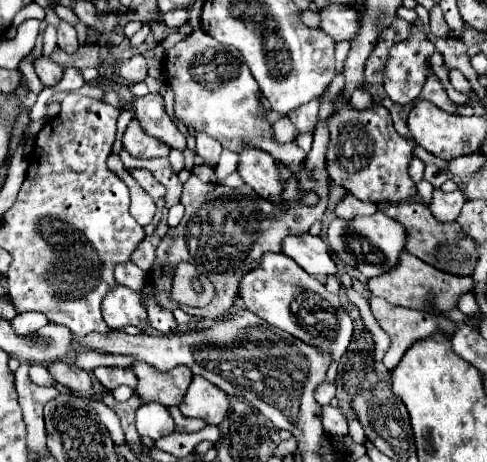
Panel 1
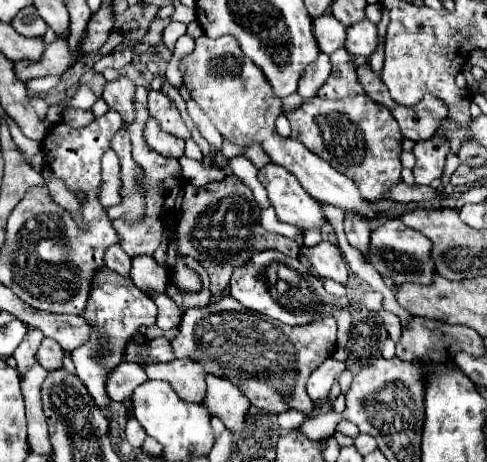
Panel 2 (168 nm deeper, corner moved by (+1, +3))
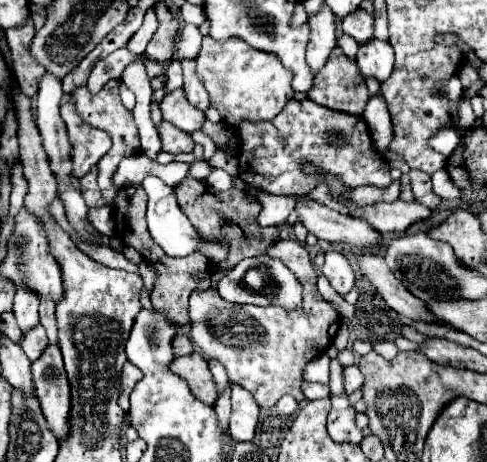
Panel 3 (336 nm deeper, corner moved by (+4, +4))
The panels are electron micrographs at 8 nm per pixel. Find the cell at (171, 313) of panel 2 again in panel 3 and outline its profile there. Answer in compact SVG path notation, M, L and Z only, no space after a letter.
M142 262L138 266L138 272L140 272L142 280L144 280L144 286L148 288L148 294L152 294L152 288L156 284L156 270L154 270L154 266L150 262Z

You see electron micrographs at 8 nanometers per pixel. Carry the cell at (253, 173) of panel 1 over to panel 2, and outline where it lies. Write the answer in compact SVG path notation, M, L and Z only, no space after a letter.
M269 163L259 171L259 181L267 189L269 201L273 203L281 221L291 223L303 231L321 229L327 223L321 203L315 201L287 169Z

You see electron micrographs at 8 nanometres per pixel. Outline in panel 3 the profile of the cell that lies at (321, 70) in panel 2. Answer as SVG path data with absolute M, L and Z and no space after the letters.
M324 4L316 16L308 18L310 22L310 42L306 48L306 62L314 74L318 74L336 46L336 26L334 26L334 14L332 10Z

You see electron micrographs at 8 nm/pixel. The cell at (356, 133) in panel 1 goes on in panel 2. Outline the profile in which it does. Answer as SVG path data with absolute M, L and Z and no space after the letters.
M367 95L347 99L309 99L297 109L283 113L291 123L291 139L301 141L309 151L331 163L337 171L353 179L361 195L379 201L401 179L401 131L391 113Z

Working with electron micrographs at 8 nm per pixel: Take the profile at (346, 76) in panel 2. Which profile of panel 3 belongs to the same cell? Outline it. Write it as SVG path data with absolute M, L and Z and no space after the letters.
M336 46L326 66L314 76L308 98L316 104L362 116L370 94L356 62Z

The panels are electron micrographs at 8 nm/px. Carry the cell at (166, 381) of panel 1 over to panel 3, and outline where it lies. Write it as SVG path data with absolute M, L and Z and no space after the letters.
M192 352L186 356L174 358L174 362L170 362L168 368L176 376L180 376L188 382L188 388L200 402L206 402L208 406L212 406L216 402L216 384L212 380L208 362L202 358L200 352Z

